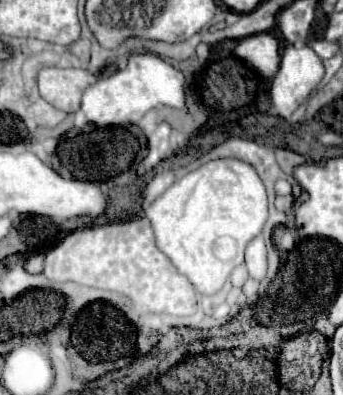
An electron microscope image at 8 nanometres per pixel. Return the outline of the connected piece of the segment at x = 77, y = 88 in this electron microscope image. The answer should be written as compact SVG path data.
M42 68L38 74L42 98L62 112L76 112L80 108L82 92L94 82L94 74L76 68Z

